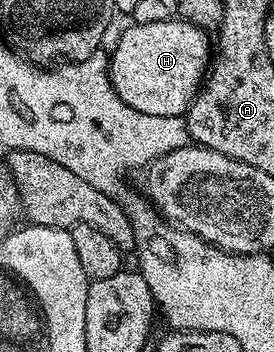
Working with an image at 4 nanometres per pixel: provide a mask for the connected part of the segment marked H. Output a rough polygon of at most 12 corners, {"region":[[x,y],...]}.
{"region":[[132,22],[110,52],[118,98],[184,116],[210,68],[209,33]]}

